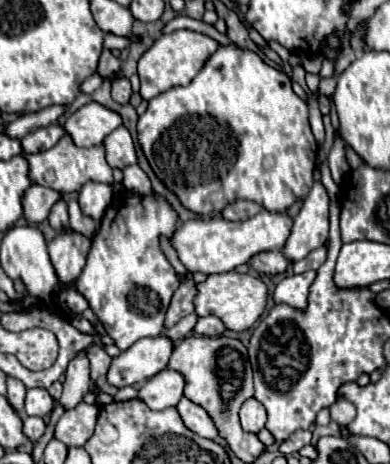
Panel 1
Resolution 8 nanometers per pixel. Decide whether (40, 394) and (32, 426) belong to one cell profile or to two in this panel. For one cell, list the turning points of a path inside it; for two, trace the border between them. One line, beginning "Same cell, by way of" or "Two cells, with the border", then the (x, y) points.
Two cells, with the border (24, 414), (28, 416), (43, 418)

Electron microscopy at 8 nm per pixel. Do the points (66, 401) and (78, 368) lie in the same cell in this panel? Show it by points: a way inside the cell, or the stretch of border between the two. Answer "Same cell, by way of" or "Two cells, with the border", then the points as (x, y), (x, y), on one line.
Same cell, by way of (76, 385)

